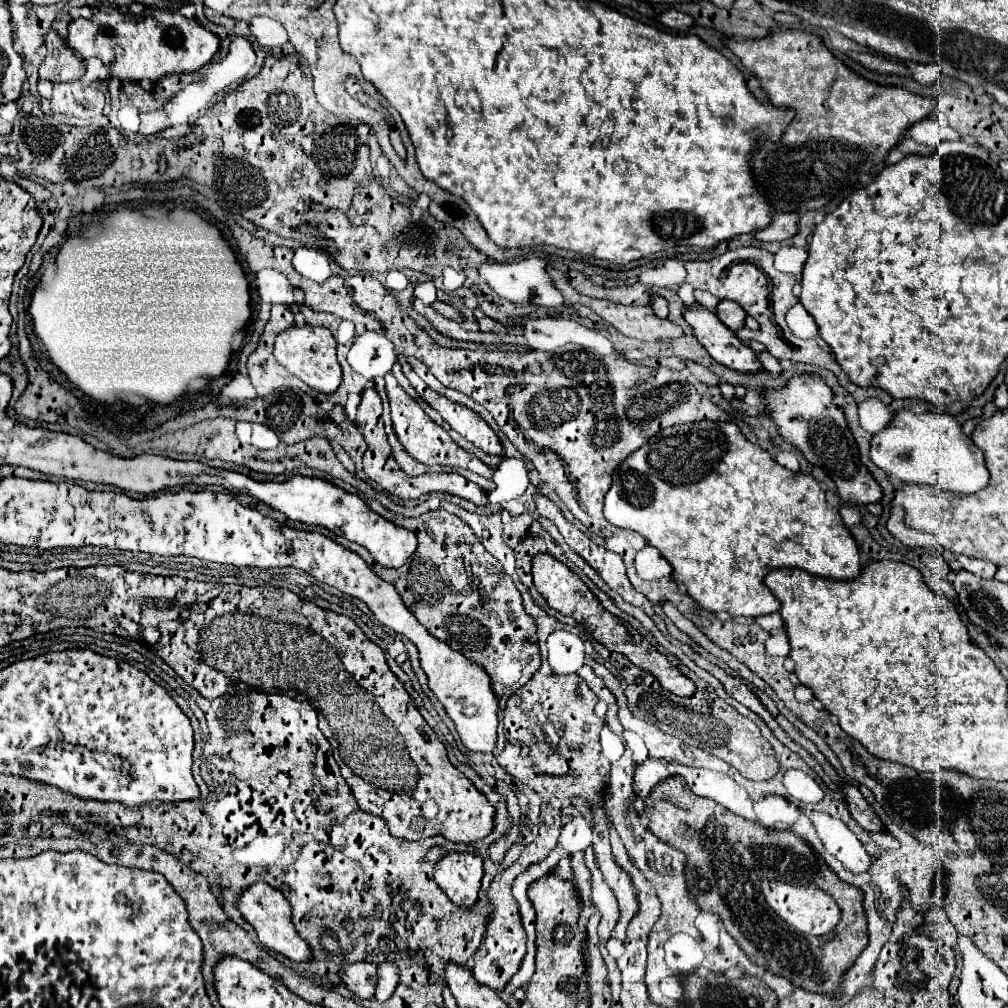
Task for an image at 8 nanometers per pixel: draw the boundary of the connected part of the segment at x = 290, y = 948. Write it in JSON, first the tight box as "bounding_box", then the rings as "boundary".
{"bounding_box":[237,883,311,961],"boundary":[[[255,883],[255,885],[249,885],[248,889],[245,889],[241,893],[241,897],[237,899],[237,909],[241,911],[243,919],[253,925],[253,929],[257,931],[257,937],[259,941],[275,951],[275,953],[281,953],[293,961],[309,961],[311,959],[311,947],[305,939],[301,939],[291,923],[291,907],[287,903],[287,899],[283,897],[281,891],[273,889],[271,885],[267,883]]]}

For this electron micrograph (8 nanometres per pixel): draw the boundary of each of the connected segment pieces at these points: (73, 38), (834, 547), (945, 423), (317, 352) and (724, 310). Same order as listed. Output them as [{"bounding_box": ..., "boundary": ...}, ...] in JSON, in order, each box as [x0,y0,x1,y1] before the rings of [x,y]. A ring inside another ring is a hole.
[{"bounding_box":[67,9,219,81],"boundary":[[[153,9],[139,21],[129,21],[125,13],[95,11],[89,19],[73,19],[69,25],[67,43],[83,59],[97,57],[111,71],[111,77],[121,81],[157,81],[167,73],[191,73],[201,69],[219,51],[219,37],[195,21],[185,19],[181,13]],[[115,47],[123,49],[123,61],[115,57]]]},{"bounding_box":[603,421,861,619],"boundary":[[[697,421],[697,423],[685,423],[685,425],[665,427],[657,435],[653,435],[643,447],[639,447],[637,451],[633,451],[625,461],[621,461],[611,479],[613,479],[611,481],[611,489],[605,495],[605,507],[603,507],[605,519],[611,525],[619,527],[619,529],[631,529],[631,531],[643,535],[649,545],[657,547],[659,553],[671,563],[671,567],[673,567],[673,579],[679,585],[683,585],[685,591],[705,611],[711,611],[711,613],[725,611],[731,617],[743,615],[743,617],[751,617],[751,619],[755,619],[759,615],[775,613],[777,609],[780,609],[781,604],[771,591],[765,587],[763,577],[771,569],[777,569],[777,567],[799,567],[799,569],[809,571],[811,575],[819,575],[819,577],[827,577],[827,579],[855,579],[861,573],[859,547],[857,547],[853,535],[849,533],[849,529],[841,523],[843,519],[841,519],[839,511],[827,503],[827,497],[821,491],[817,479],[813,479],[811,475],[793,473],[793,471],[781,467],[777,461],[771,459],[771,455],[765,449],[761,449],[759,445],[753,445],[751,441],[747,441],[745,435],[741,433],[741,429],[735,423],[725,423],[725,421]]]},{"bounding_box":[871,411,989,495],"boundary":[[[899,411],[895,413],[891,425],[883,429],[883,433],[873,435],[871,439],[871,461],[883,469],[887,475],[897,477],[903,483],[915,483],[915,485],[931,485],[941,491],[951,493],[963,493],[971,495],[989,485],[989,471],[985,465],[983,451],[977,449],[977,445],[971,441],[971,437],[963,435],[961,425],[951,415],[939,415],[939,413],[921,413],[915,415],[911,411]]]},{"bounding_box":[275,325,341,393],"boundary":[[[303,325],[303,327],[291,327],[277,335],[275,339],[275,359],[295,377],[305,381],[309,387],[321,391],[321,393],[333,393],[341,385],[341,365],[337,361],[335,353],[335,339],[327,327],[315,327],[315,325]]]},{"bounding_box":[717,301,747,331],"boundary":[[[721,301],[719,307],[717,307],[717,317],[719,317],[723,323],[727,323],[727,327],[729,327],[731,331],[737,331],[737,329],[741,329],[741,327],[745,325],[747,313],[745,313],[743,307],[741,307],[739,303],[735,303],[735,301]]]}]

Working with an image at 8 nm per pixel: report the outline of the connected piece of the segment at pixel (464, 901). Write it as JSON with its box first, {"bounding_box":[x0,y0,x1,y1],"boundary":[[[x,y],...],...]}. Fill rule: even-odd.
{"bounding_box":[435,853,483,909],"boundary":[[[449,853],[435,867],[435,883],[459,907],[471,909],[479,901],[483,859],[469,853]]]}

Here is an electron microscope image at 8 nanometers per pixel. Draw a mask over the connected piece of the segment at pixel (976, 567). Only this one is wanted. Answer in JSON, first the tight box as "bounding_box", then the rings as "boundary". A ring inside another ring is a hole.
{"bounding_box":[957,555,997,579],"boundary":[[[957,555],[957,561],[963,565],[965,571],[975,573],[977,577],[983,577],[983,579],[993,579],[993,575],[997,571],[997,565],[993,565],[987,559],[975,559],[975,557],[967,557],[967,555]]]}

